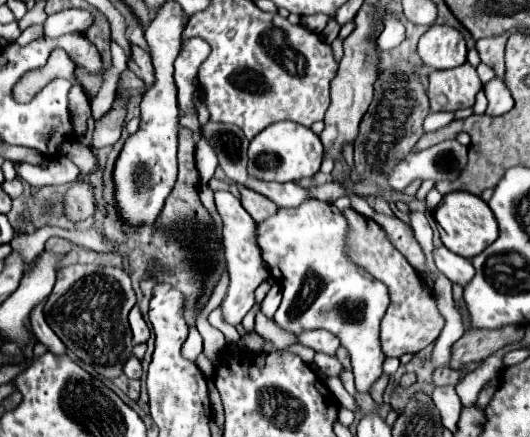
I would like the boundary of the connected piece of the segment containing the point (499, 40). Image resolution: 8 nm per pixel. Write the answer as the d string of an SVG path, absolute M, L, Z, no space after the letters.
M509 32L500 36L490 36L490 38L480 38L476 42L476 48L480 52L480 60L488 66L492 66L496 76L505 78L505 46L510 36Z

